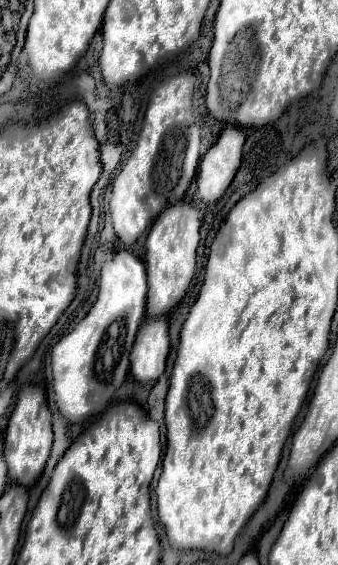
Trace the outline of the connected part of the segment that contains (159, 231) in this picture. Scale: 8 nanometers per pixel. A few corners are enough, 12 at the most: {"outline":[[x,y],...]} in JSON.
{"outline":[[169,206],[145,242],[147,316],[169,314],[197,270],[199,210]]}

